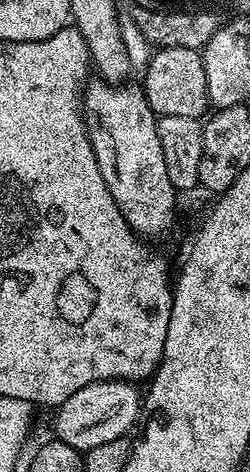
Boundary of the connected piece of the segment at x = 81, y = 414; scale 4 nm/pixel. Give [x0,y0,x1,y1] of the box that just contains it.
[54,379,143,453]

